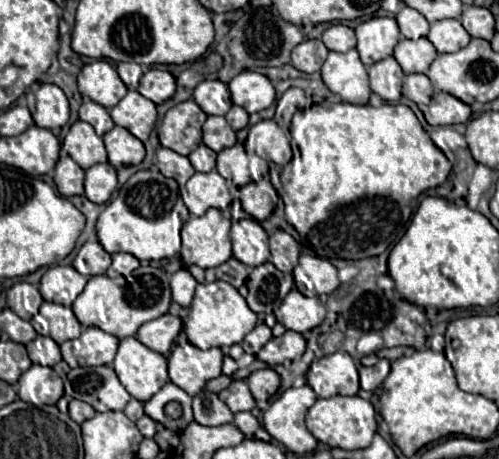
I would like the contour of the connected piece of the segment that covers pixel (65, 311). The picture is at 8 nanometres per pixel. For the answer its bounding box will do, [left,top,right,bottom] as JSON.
[31,302,81,344]

